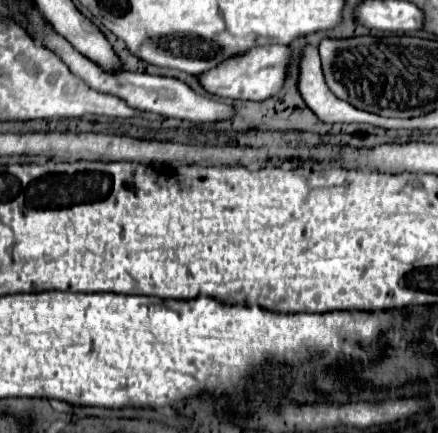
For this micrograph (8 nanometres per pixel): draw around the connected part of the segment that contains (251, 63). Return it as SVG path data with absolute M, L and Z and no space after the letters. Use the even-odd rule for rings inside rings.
M280 44L252 48L242 56L232 56L230 60L224 60L218 68L210 68L210 72L202 72L202 76L196 78L206 88L206 92L214 96L232 98L232 100L266 100L278 94L278 90L282 88L288 56L290 56L288 48Z

